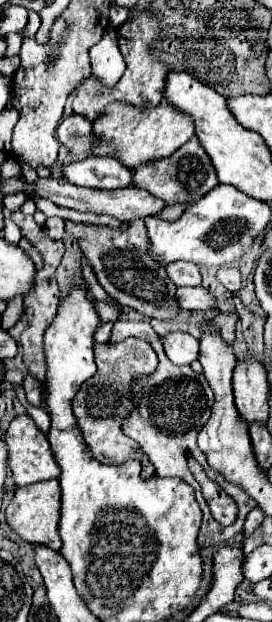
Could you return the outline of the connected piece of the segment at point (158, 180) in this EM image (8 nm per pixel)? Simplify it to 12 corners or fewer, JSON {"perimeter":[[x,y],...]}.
{"perimeter":[[197,136],[145,162],[135,186],[189,206],[219,184]]}

